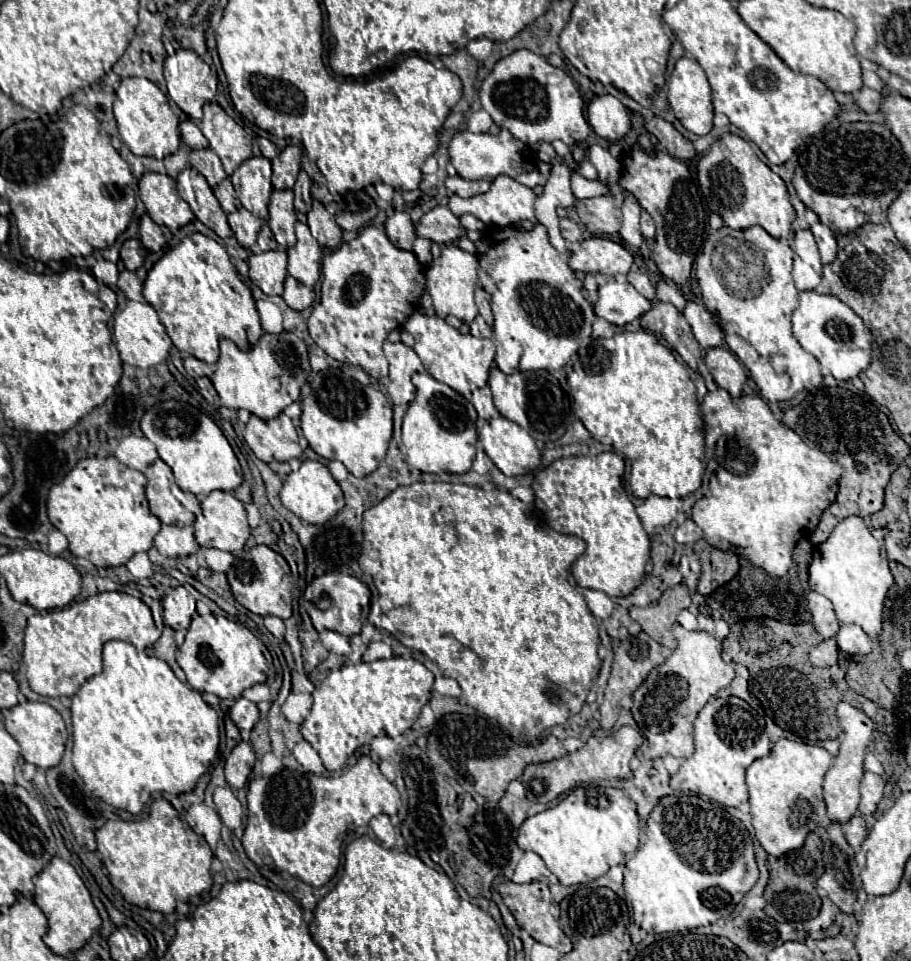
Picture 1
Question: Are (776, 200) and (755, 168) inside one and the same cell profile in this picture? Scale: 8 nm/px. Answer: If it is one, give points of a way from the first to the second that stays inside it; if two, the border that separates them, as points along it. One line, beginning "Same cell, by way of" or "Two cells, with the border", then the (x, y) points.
Same cell, by way of (767, 208)

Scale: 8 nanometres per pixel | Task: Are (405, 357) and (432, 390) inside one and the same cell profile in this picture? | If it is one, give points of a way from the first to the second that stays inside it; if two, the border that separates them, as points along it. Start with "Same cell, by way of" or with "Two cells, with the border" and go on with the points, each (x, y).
Two cells, with the border (405, 408), (406, 406), (409, 406), (414, 401), (415, 398), (416, 387), (414, 386), (414, 384), (412, 384), (412, 376), (415, 373), (426, 372)

